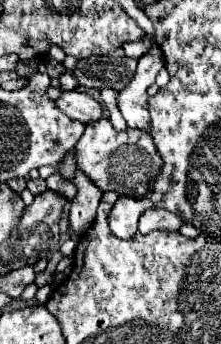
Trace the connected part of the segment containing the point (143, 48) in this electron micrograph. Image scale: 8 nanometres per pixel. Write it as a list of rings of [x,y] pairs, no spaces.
[[[144,37],[144,41],[125,43],[122,45],[122,49],[124,49],[126,57],[134,57],[134,59],[138,59],[138,57],[142,57],[142,55],[150,49],[150,39]]]

